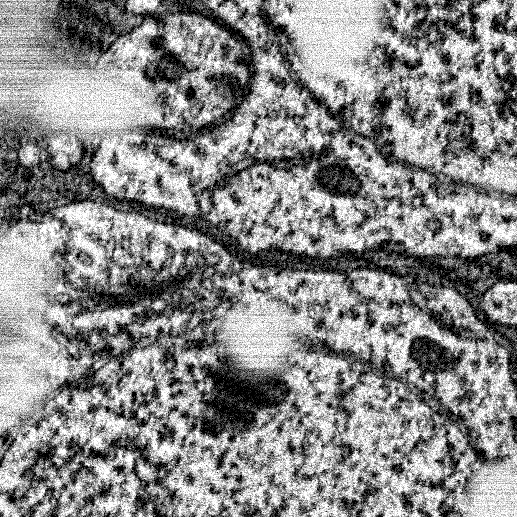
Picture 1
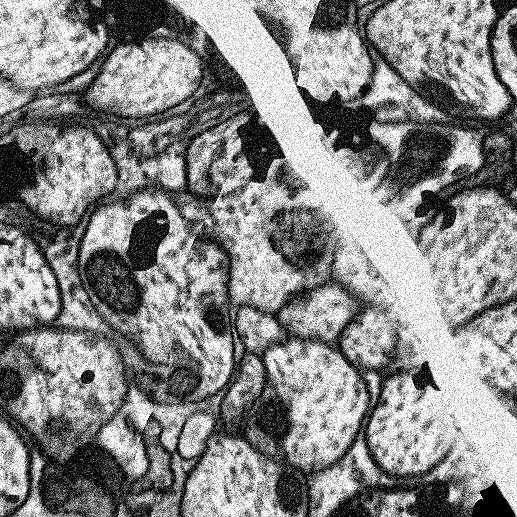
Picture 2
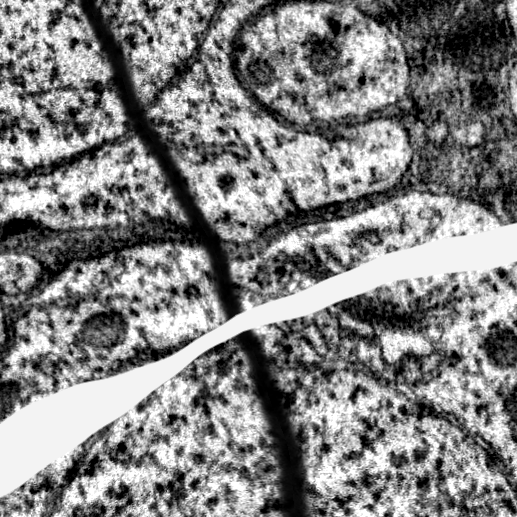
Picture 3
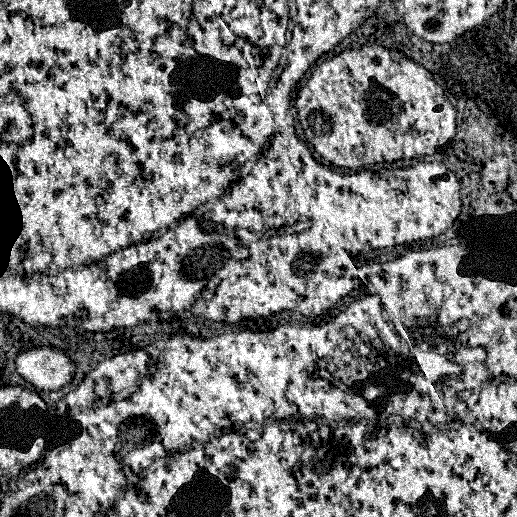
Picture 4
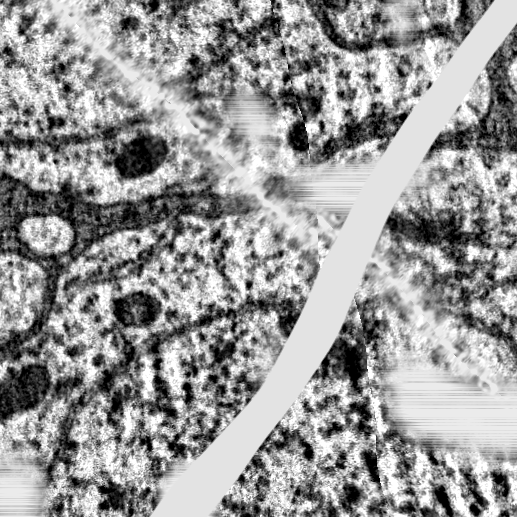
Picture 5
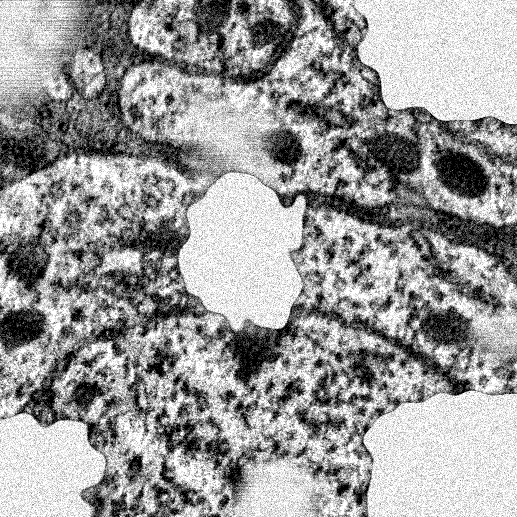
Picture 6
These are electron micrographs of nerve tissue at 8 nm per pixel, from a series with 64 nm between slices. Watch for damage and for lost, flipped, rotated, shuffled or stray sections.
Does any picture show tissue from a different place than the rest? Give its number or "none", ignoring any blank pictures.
2

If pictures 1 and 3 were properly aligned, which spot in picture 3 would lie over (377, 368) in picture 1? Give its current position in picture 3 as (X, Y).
(162, 349)

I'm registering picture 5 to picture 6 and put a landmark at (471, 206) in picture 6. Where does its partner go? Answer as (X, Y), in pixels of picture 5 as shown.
(129, 187)

